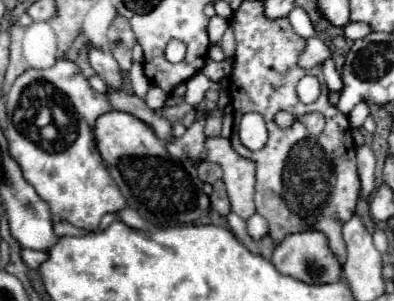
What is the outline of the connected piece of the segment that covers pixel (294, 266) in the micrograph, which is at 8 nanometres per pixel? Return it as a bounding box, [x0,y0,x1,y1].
[270,230,342,284]

